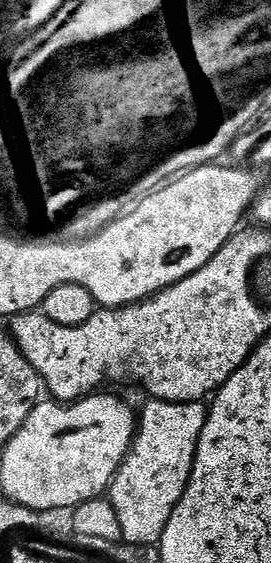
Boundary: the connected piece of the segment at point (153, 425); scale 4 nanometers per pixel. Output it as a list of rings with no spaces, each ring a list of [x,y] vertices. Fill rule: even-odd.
[[[147,399],[136,420],[134,442],[118,467],[108,489],[108,499],[120,518],[122,540],[127,544],[161,545],[162,535],[190,481],[200,434],[204,430],[205,403],[185,404]]]

